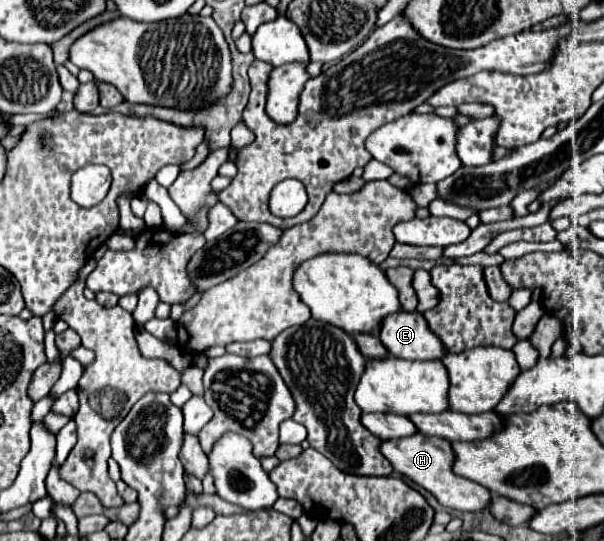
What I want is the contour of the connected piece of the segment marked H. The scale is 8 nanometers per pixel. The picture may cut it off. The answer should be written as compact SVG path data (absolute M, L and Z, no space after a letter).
M421 433L413 437L405 437L405 439L389 439L381 443L381 453L391 461L397 473L409 477L411 481L415 481L417 485L433 493L443 507L449 507L455 511L485 511L487 503L491 501L491 493L487 491L487 487L481 487L479 483L473 483L471 479L465 479L453 473L455 455L453 455L451 443L445 439L425 437Z

